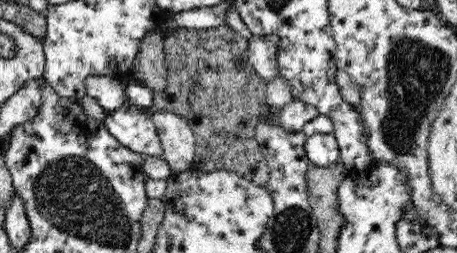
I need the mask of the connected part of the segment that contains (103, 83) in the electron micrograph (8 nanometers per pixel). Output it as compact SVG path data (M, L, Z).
M89 75L84 83L85 90L90 97L94 97L106 113L122 107L127 103L125 84L119 77L110 75Z

